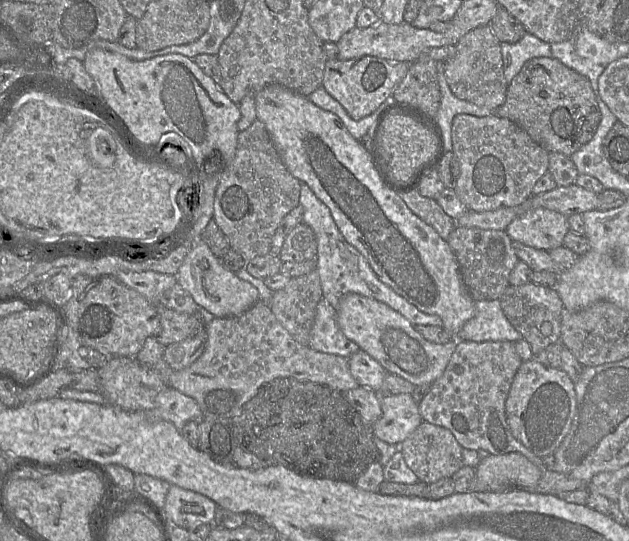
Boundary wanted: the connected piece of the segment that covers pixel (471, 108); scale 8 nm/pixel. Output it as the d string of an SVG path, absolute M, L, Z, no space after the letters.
M436 61L437 77L441 93L440 106L435 116L443 136L443 152L452 151L451 128L452 120L457 114L470 114L485 117L494 112L486 107L481 107L468 101L457 98L451 91L445 74L444 62Z

